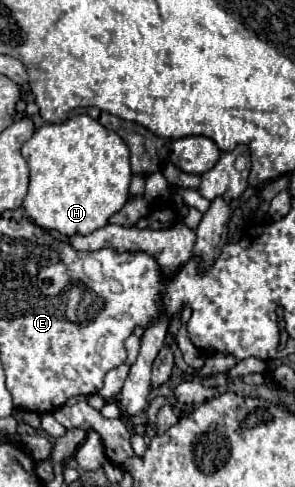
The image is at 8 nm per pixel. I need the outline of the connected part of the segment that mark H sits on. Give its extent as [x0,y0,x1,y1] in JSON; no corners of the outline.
[21,114,129,236]

